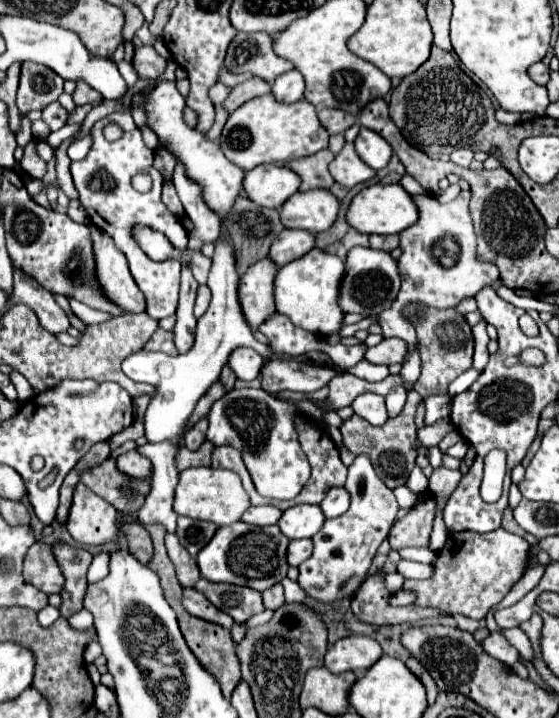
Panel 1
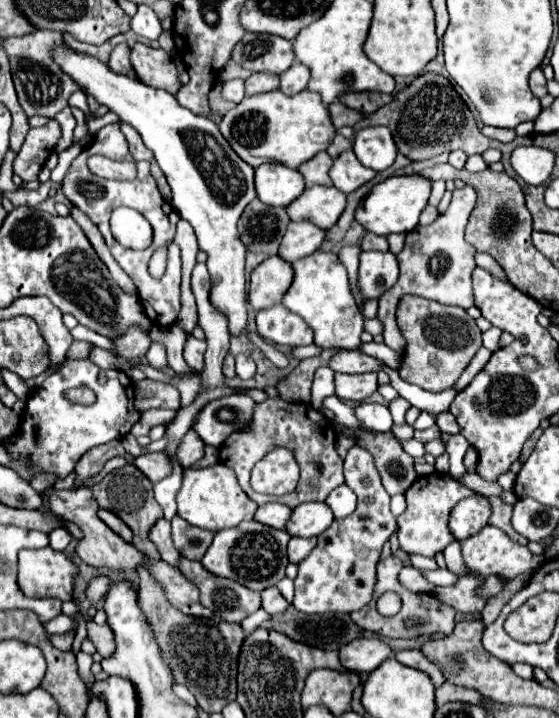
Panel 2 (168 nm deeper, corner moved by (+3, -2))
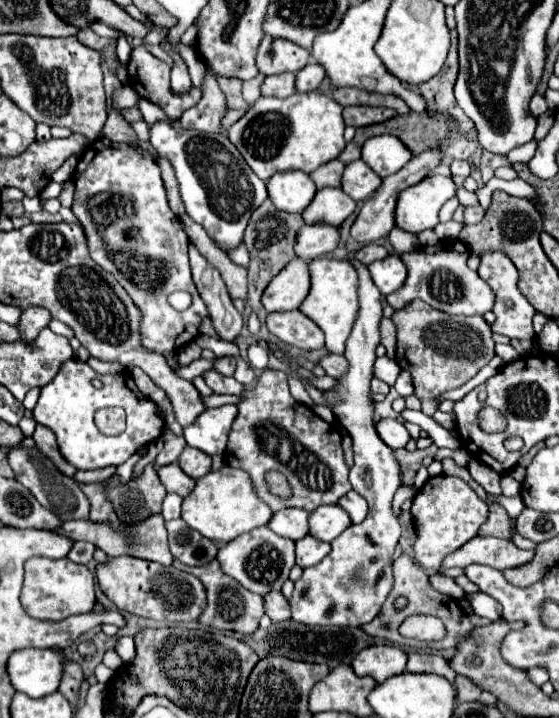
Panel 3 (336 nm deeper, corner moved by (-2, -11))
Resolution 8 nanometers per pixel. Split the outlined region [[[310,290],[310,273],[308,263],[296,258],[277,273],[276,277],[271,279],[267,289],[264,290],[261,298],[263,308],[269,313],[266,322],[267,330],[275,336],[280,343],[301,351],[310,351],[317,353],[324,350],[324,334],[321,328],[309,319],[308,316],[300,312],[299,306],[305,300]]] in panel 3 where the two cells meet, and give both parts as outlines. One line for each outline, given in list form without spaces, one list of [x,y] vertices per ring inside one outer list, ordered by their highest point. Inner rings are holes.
[[[296,258],[271,279],[261,298],[268,313],[298,310],[310,290],[308,263]]]
[[[300,310],[272,312],[266,320],[267,330],[280,343],[301,351],[312,350],[317,353],[317,348],[320,348],[320,351],[324,350],[323,331]]]

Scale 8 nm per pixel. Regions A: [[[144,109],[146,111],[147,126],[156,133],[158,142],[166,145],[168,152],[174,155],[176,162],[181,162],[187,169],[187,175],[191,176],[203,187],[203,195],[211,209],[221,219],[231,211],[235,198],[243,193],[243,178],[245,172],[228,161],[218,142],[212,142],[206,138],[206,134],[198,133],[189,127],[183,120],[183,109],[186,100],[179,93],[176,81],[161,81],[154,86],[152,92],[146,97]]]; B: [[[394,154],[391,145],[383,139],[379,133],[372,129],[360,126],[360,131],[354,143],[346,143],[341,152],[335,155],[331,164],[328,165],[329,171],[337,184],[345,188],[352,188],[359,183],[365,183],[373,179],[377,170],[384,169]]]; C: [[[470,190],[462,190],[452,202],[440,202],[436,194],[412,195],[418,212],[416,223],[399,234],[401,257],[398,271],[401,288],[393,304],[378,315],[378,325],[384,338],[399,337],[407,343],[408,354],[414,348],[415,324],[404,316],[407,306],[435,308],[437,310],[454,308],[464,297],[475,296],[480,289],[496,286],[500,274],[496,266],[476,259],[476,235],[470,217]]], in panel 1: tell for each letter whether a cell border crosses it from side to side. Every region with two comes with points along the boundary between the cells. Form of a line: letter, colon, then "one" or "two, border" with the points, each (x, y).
A: one
B: two, border (354, 143), (353, 146), (356, 154), (375, 172)
C: one

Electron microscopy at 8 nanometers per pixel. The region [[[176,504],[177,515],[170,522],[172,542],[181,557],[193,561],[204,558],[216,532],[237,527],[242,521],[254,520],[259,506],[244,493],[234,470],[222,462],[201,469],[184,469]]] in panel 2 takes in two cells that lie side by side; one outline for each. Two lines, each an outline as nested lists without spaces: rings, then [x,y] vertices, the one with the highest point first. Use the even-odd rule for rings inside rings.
[[[222,462],[201,469],[184,469],[182,484],[176,495],[176,504],[177,515],[187,523],[213,531],[215,534],[222,529],[237,527],[242,521],[254,520],[259,506],[244,493],[234,470]]]
[[[174,515],[170,522],[172,542],[181,557],[193,561],[201,561],[208,552],[215,533],[194,527],[180,515]]]

